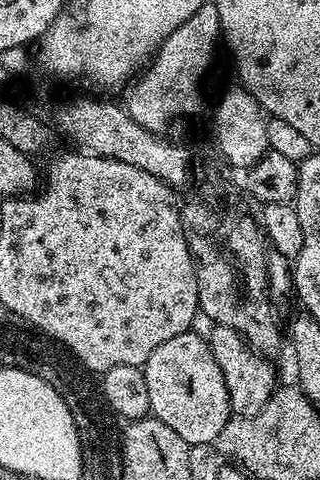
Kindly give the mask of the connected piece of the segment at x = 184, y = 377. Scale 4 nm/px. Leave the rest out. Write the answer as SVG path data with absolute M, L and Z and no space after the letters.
M192 332L171 336L167 344L159 344L143 367L147 392L151 399L151 414L171 432L179 432L190 446L208 446L216 443L224 425L231 417L229 393L215 364L208 337Z

